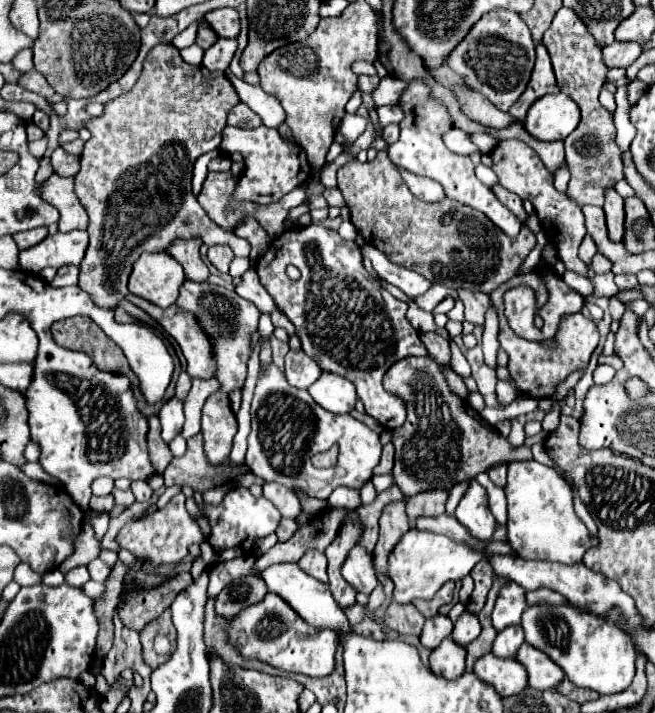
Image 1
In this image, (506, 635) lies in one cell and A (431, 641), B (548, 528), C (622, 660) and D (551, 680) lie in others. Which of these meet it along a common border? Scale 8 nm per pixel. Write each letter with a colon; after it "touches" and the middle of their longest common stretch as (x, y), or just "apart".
A: apart
B: apart
C: touches (523, 632)
D: touches (518, 648)

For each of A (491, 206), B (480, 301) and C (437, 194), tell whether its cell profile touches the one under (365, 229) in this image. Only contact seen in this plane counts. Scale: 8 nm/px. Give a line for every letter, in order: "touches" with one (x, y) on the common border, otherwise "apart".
A: touches (484, 215)
B: touches (472, 290)
C: touches (412, 192)

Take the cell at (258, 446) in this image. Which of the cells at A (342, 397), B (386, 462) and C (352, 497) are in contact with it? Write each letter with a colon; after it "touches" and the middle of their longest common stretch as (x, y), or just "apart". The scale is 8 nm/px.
A: touches (323, 407)
B: touches (377, 461)
C: touches (342, 486)

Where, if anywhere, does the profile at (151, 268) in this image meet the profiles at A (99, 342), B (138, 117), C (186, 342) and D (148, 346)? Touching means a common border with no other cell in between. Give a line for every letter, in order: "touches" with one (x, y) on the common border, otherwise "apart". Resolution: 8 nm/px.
A: apart
B: touches (135, 262)
C: touches (151, 302)
D: apart

